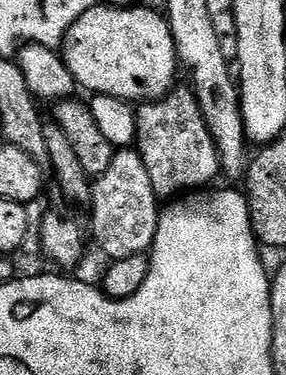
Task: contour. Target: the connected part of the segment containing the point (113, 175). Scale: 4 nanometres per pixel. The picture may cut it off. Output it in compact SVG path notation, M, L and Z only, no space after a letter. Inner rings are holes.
M118 148L111 159L111 167L92 182L92 209L92 240L93 237L97 240L98 247L109 259L118 261L131 255L148 254L152 250L162 206L157 192L151 187L151 175L147 175L147 167L136 148Z

